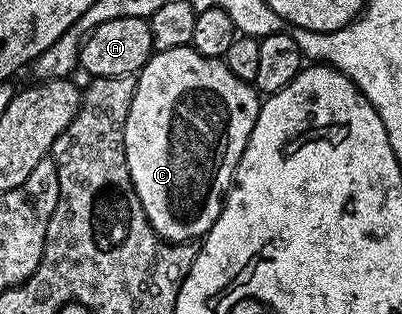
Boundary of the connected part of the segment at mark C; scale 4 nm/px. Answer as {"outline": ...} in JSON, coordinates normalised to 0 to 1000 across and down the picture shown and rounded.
{"outline":[[[473,143],[430,150],[420,162],[400,162],[398,169],[378,166],[376,185],[356,204],[353,220],[341,236],[331,328],[321,341],[321,366],[311,392],[311,506],[326,580],[341,608],[341,634],[351,634],[351,659],[366,688],[366,707],[376,713],[381,736],[398,761],[428,774],[475,774],[488,761],[512,755],[515,739],[530,723],[530,710],[540,710],[540,685],[550,685],[555,643],[565,634],[565,608],[585,570],[585,535],[619,455],[629,392],[639,392],[647,331],[649,309],[632,268],[590,252],[590,239],[580,239],[580,226],[570,226],[570,213],[555,191],[500,175]]]}

